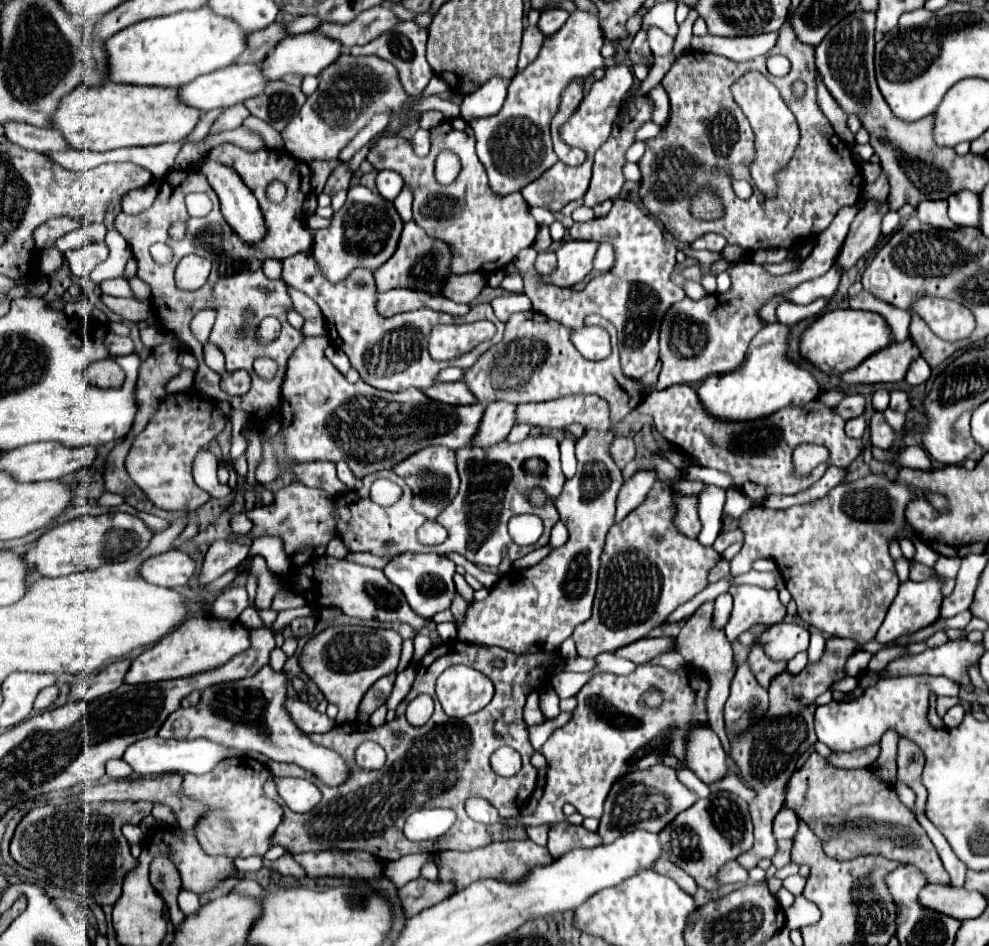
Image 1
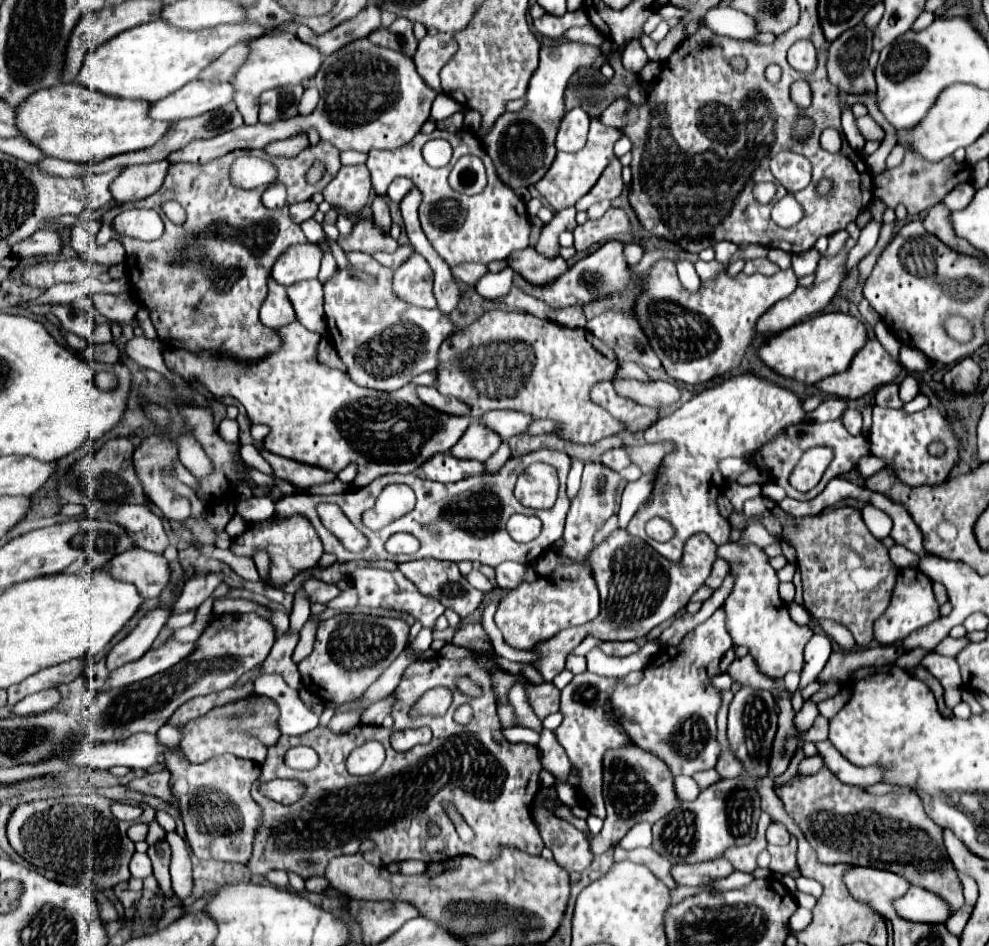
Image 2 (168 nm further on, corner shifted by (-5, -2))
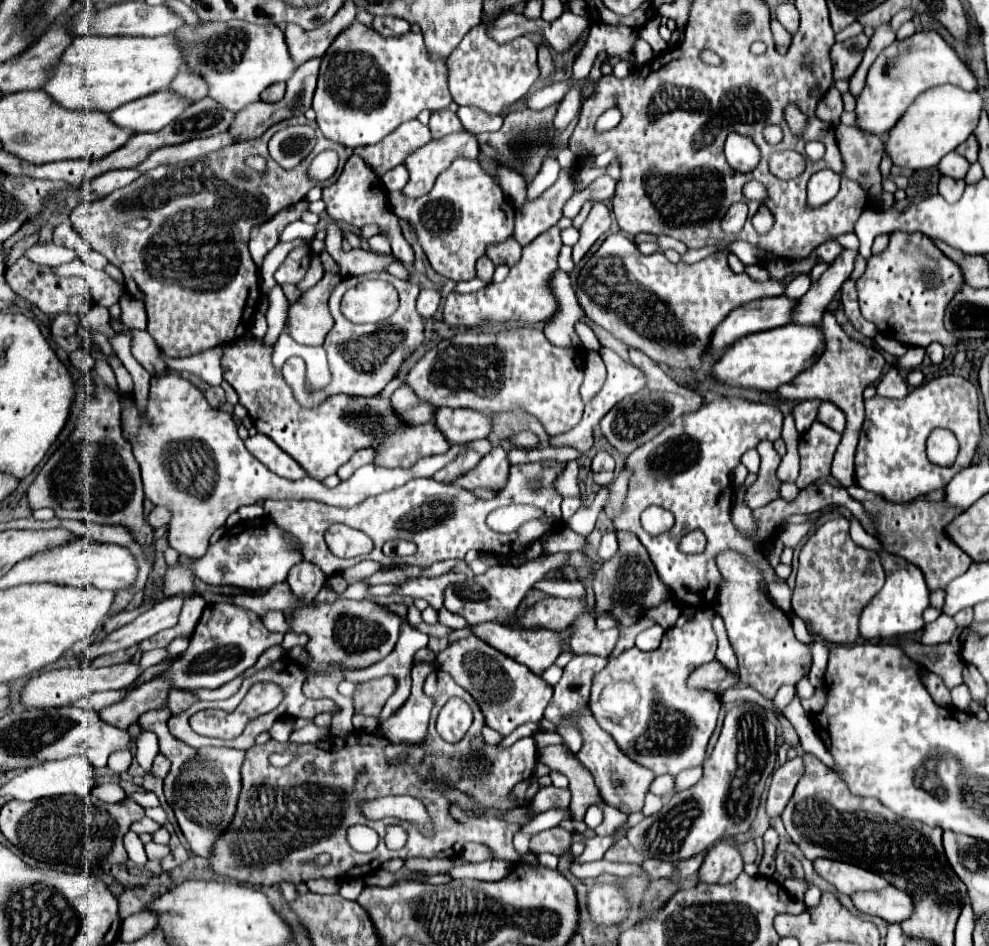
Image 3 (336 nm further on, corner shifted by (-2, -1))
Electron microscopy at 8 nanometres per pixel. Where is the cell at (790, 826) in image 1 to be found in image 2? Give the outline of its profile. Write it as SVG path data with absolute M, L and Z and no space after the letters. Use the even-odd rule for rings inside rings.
M771 824L767 830L767 842L769 844L783 846L783 844L789 844L789 838L791 838L791 834L787 832L787 828L783 824Z

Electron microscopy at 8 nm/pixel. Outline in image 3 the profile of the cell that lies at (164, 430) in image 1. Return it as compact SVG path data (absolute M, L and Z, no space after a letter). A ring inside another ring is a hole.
M156 505L154 511L148 515L148 525L154 527L154 529L158 529L158 527L162 527L162 525L168 525L170 519L172 519L172 511L170 511L168 507Z

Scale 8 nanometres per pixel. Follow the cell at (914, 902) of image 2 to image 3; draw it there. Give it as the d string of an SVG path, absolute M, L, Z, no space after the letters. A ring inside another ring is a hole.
M888 887L884 891L856 893L852 895L852 901L860 913L882 917L888 923L902 923L914 913L912 897L904 891L898 891L896 887Z

